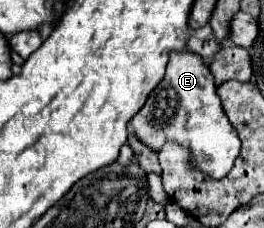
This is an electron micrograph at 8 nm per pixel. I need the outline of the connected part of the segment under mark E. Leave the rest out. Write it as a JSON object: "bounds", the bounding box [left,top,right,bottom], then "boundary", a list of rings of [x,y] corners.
{"bounds":[130,51,240,179],"boundary":[[[188,51],[170,53],[166,75],[150,95],[160,95],[160,115],[152,107],[140,109],[134,119],[130,119],[134,135],[152,151],[160,151],[166,141],[178,143],[190,151],[188,163],[192,169],[198,169],[214,179],[222,179],[224,175],[228,175],[240,153],[240,139],[226,113],[222,111],[214,77],[208,65],[204,65],[202,57]]]}

